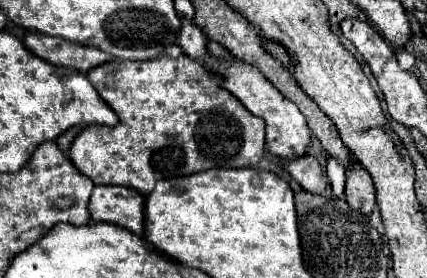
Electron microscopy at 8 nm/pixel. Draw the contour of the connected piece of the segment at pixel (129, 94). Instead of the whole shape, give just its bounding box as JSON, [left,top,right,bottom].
[69,55,265,235]

